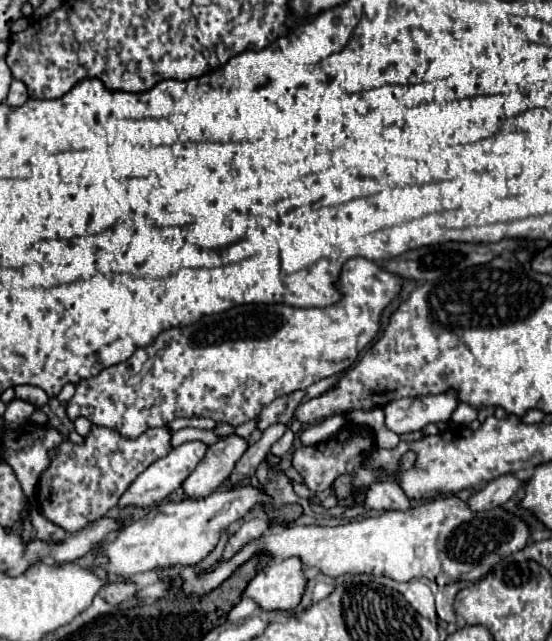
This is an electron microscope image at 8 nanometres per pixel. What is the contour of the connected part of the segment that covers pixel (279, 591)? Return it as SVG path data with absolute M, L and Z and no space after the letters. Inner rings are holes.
M297 557L271 561L259 571L241 597L253 599L263 611L289 611L299 605L305 591L303 567Z

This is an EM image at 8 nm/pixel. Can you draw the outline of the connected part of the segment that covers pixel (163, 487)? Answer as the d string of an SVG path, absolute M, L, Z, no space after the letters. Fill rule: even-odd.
M191 441L191 443L183 443L179 447L175 447L167 457L161 457L159 461L151 463L129 487L127 491L121 495L119 499L119 507L129 507L129 505L135 505L135 507L151 507L151 505L157 505L161 503L169 493L173 493L177 487L181 487L181 483L187 479L187 475L199 465L199 461L205 457L205 451L207 451L207 445L201 443L201 441Z

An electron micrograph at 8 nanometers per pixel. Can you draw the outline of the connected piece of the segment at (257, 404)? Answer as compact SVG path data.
M355 257L355 259L349 259L341 273L339 273L339 281L337 281L337 287L341 287L341 299L335 303L335 305L329 305L329 307L313 307L313 309L295 309L295 307L289 307L289 305L239 305L239 307L233 307L225 313L219 313L219 315L209 315L209 317L203 317L201 321L193 323L193 327L173 327L173 329L167 329L163 331L153 345L149 347L141 347L137 349L127 361L123 363L117 363L113 367L107 367L103 369L99 375L95 377L89 377L89 379L81 379L77 383L77 389L75 389L75 395L67 401L67 415L71 419L77 419L77 417L87 417L91 423L95 425L103 425L103 427L111 427L111 429L119 429L119 433L123 433L125 437L139 437L141 433L145 433L149 427L163 427L167 423L171 423L173 419L177 417L211 417L215 419L217 423L229 423L233 427L245 423L245 421L251 421L255 419L261 409L265 405L269 405L273 399L281 397L281 395L287 395L287 393L293 393L295 389L307 389L311 383L319 381L319 379L325 379L325 377L331 377L335 373L341 373L345 371L347 367L355 365L359 353L365 349L367 343L371 343L375 337L377 337L377 331L379 331L379 319L381 319L381 311L399 295L399 289L401 289L401 281L399 277L395 277L393 273L387 273L383 271L377 263L369 261L369 259L363 259L363 257Z

